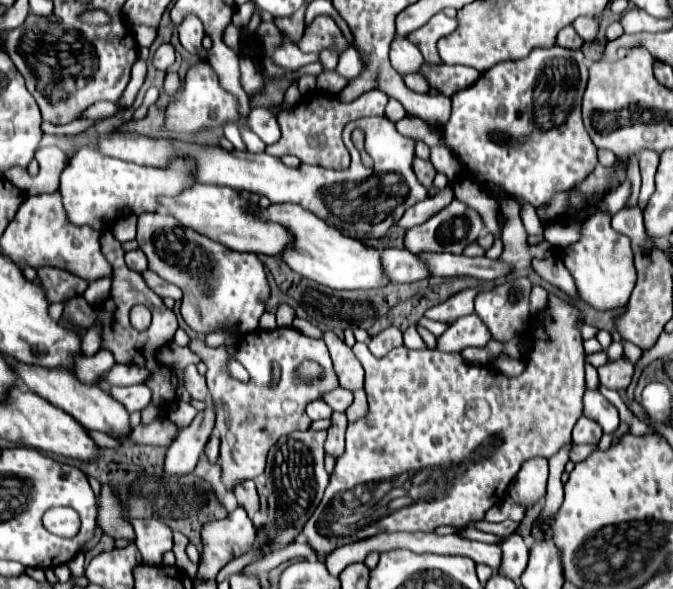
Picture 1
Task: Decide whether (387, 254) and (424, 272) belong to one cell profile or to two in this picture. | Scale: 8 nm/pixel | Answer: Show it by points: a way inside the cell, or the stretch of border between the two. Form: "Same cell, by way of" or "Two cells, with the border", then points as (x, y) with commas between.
Same cell, by way of (416, 265)

